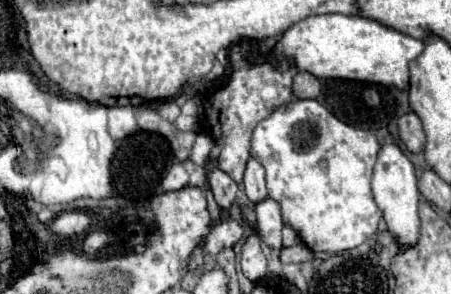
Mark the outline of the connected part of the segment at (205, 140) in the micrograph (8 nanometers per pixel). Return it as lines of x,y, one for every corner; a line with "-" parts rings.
198,134
196,142
194,142
194,148
192,148
192,154
190,154
190,158
188,158
188,160
190,160
190,162
194,162
194,164
198,164
198,166
202,166
202,164
206,162
206,158
208,158
208,154
210,154
212,146
214,146
214,140
212,140
210,136

